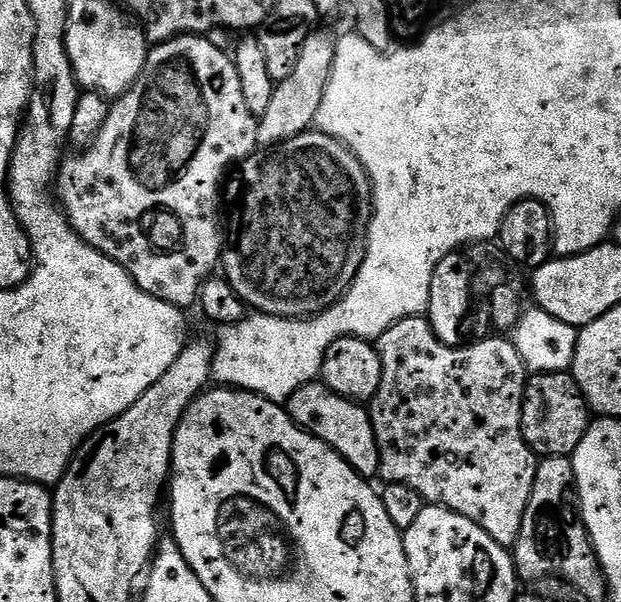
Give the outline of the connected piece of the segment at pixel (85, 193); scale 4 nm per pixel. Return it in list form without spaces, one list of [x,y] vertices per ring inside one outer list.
[[[179,35],[166,43],[151,46],[140,77],[124,94],[113,100],[108,121],[104,121],[104,129],[100,129],[94,144],[81,153],[74,153],[78,155],[71,159],[69,156],[58,168],[56,180],[56,198],[74,232],[88,245],[92,245],[92,249],[119,263],[132,277],[132,281],[136,281],[140,289],[144,289],[144,293],[183,309],[189,309],[190,306],[193,308],[197,304],[198,290],[206,279],[219,270],[222,261],[224,239],[222,243],[222,227],[218,224],[218,186],[222,183],[222,174],[233,163],[248,158],[258,147],[258,119],[248,109],[248,101],[244,101],[244,89],[240,89],[240,77],[234,68],[234,60],[206,39],[209,38],[202,35]]]

